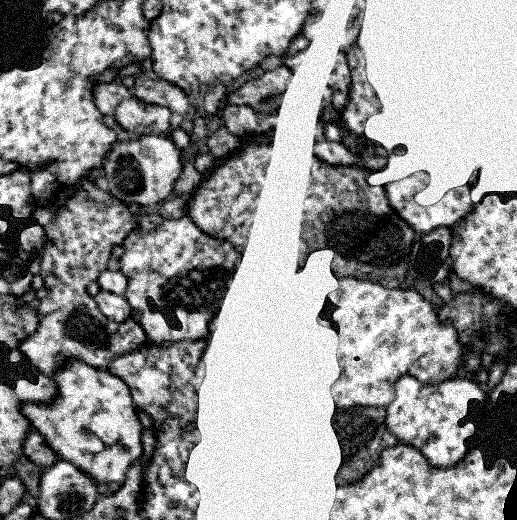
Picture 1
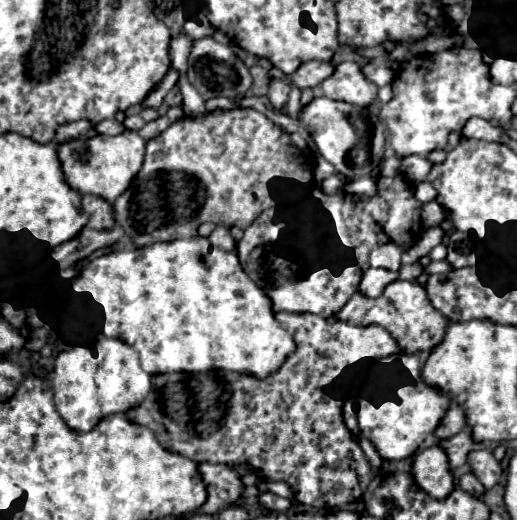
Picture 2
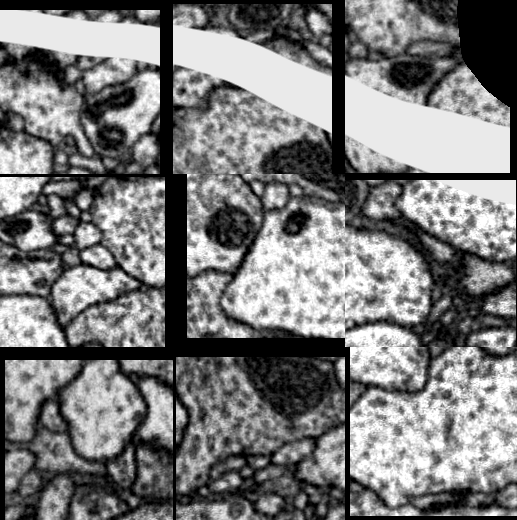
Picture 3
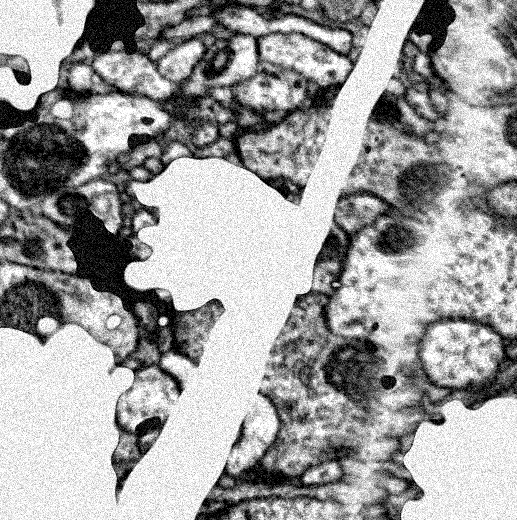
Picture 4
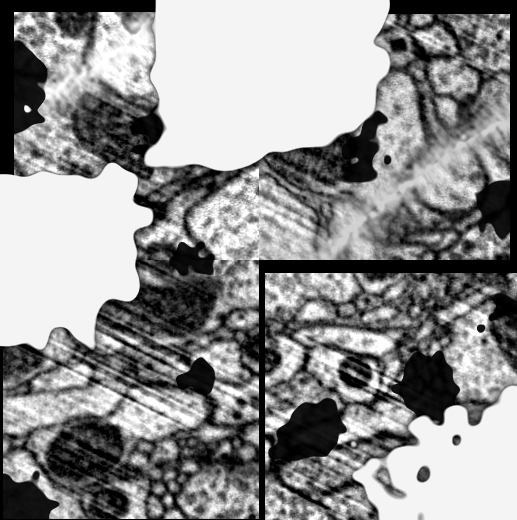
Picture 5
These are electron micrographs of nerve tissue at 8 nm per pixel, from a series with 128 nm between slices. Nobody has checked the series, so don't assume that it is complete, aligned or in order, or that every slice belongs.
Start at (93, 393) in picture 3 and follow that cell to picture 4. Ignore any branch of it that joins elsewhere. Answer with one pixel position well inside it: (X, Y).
(147, 400)

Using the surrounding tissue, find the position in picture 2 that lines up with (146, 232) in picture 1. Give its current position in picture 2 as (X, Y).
(345, 206)

